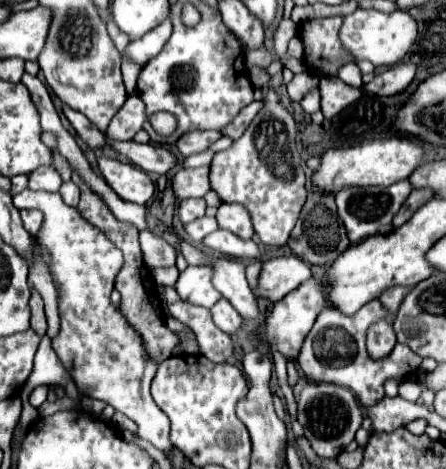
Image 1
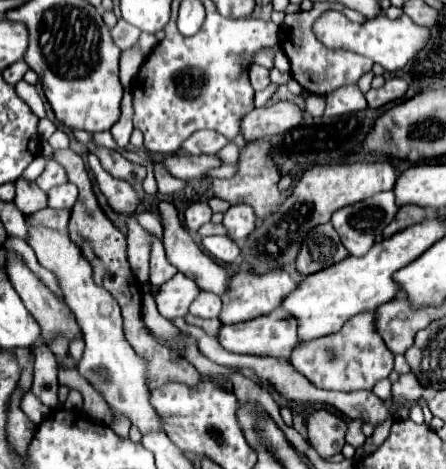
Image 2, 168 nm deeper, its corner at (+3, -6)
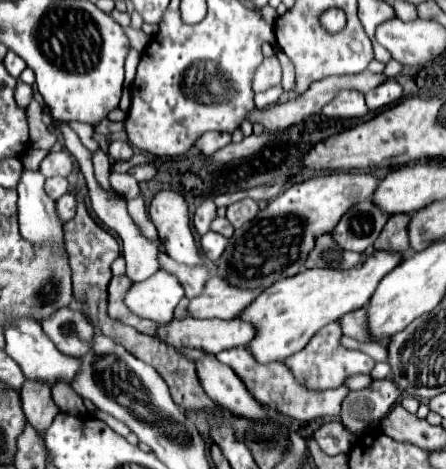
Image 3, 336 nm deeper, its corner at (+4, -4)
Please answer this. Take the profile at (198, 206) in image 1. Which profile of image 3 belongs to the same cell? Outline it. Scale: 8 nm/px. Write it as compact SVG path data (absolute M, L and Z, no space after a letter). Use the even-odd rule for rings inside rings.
M205 199L205 201L197 207L197 211L195 211L195 215L193 215L193 225L195 225L197 233L199 233L199 235L207 233L207 231L209 231L209 225L211 225L211 221L213 221L215 217L217 217L217 215L215 215L215 203L213 203L213 199Z

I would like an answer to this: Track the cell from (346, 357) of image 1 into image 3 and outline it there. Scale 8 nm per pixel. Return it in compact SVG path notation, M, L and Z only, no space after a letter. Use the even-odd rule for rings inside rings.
M339 321L323 327L319 333L315 333L315 337L307 343L305 349L301 349L299 353L295 353L295 355L285 359L287 367L309 389L335 389L335 387L343 385L345 379L349 379L353 375L371 373L373 367L375 367L375 361L367 353L363 353L363 351L345 349L341 345L341 337L343 337L343 333L341 333L341 323Z

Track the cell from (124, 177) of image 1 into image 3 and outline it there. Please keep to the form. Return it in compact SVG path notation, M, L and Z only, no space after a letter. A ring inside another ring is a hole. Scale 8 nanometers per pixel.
M71 121L69 123L71 129L77 131L77 135L81 137L83 145L91 151L91 153L97 153L99 151L99 143L93 139L93 127L91 125L83 125L83 123L77 123L77 121Z

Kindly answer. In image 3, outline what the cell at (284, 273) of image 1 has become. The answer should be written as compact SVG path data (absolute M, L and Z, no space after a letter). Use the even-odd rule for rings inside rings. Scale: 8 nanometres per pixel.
M213 275L207 281L207 289L203 297L195 297L189 303L189 313L195 319L237 319L253 301L263 293L261 289L237 289L223 281L221 277Z

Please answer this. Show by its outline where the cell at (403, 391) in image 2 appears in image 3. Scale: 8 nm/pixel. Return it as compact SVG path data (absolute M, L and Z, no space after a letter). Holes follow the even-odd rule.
M393 379L373 381L367 389L351 391L347 395L347 401L343 401L341 409L341 421L345 429L359 435L369 423L383 419L399 397L401 389Z

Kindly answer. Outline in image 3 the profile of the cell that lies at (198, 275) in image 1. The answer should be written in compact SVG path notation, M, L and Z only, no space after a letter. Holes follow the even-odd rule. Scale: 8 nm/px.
M161 269L147 281L141 281L141 285L131 285L125 303L139 317L167 323L173 319L173 311L183 297L185 291L179 279Z

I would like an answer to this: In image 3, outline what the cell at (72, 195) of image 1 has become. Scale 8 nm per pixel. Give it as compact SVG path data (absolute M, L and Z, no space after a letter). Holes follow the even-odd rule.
M51 177L45 181L45 193L57 201L61 195L65 195L69 191L69 181L65 177Z

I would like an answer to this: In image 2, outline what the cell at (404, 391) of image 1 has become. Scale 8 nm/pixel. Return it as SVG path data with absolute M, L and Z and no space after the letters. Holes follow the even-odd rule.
M382 379L380 383L376 383L376 387L372 387L372 393L374 393L374 395L378 395L382 401L390 403L390 397L392 397L392 391L390 391L390 387L392 387L390 379Z

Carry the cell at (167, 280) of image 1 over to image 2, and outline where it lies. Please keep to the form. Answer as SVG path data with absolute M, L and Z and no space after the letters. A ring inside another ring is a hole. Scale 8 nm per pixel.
M152 235L152 249L150 249L150 285L162 285L170 277L174 277L178 269L166 259L162 241Z

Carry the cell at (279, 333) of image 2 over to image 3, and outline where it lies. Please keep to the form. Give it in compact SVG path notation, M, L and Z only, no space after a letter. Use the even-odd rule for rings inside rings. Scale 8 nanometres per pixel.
M187 317L183 321L169 321L159 329L159 335L165 343L179 347L179 345L191 345L197 349L207 349L207 353L217 355L225 349L235 347L247 347L255 335L257 329L241 319L193 319Z

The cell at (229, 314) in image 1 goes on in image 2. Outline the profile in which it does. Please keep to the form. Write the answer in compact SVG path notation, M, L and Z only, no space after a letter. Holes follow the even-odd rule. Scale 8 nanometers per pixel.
M202 289L200 297L196 297L196 303L192 303L190 313L198 315L198 317L218 317L220 307L222 307L220 297Z

